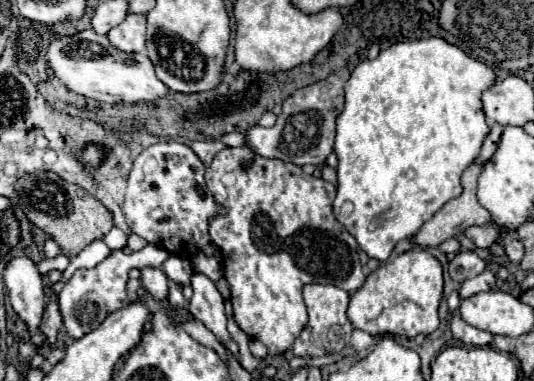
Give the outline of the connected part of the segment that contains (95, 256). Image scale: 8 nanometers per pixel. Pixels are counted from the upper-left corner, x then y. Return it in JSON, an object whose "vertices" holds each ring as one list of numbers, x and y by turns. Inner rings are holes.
{"vertices":[[94,241,92,245,88,245,80,255,76,255,70,261,68,269,62,273,64,275,64,281,62,283,66,283,70,279,70,275,74,275,76,269,92,269,94,265,98,265,100,261,104,261,110,255,112,255,112,249,104,241]]}

